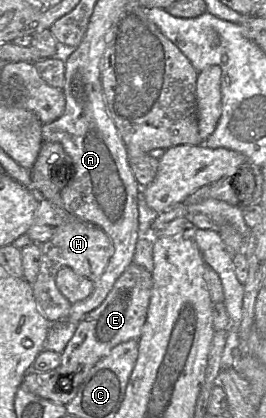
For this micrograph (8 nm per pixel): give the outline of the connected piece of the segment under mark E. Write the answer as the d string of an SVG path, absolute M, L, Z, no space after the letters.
M132 262L116 280L103 302L78 322L72 338L61 353L61 362L55 368L59 377L69 379L69 389L76 389L90 369L116 345L131 339L138 340L146 320L151 289L151 272Z

